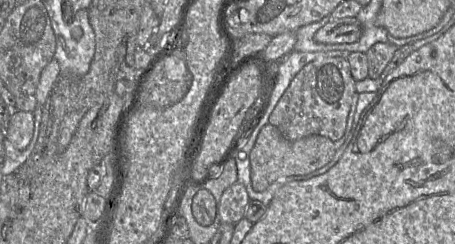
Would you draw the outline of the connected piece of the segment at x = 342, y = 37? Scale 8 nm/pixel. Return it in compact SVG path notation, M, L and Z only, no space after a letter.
M357 17L336 18L315 33L315 40L323 44L355 43L362 35Z

